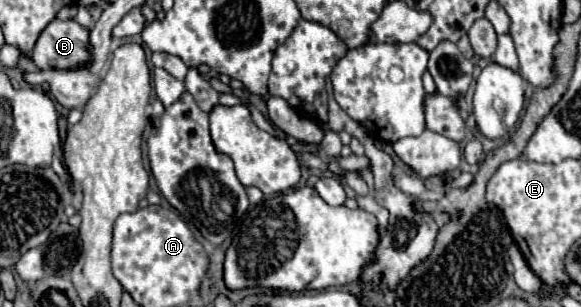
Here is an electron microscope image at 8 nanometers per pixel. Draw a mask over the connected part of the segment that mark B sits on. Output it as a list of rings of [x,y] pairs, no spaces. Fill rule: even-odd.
[[[53,20],[39,36],[33,52],[31,52],[31,60],[35,62],[37,68],[41,70],[49,70],[49,68],[81,68],[81,64],[89,64],[89,30],[83,28],[81,24],[77,24],[75,20]]]

